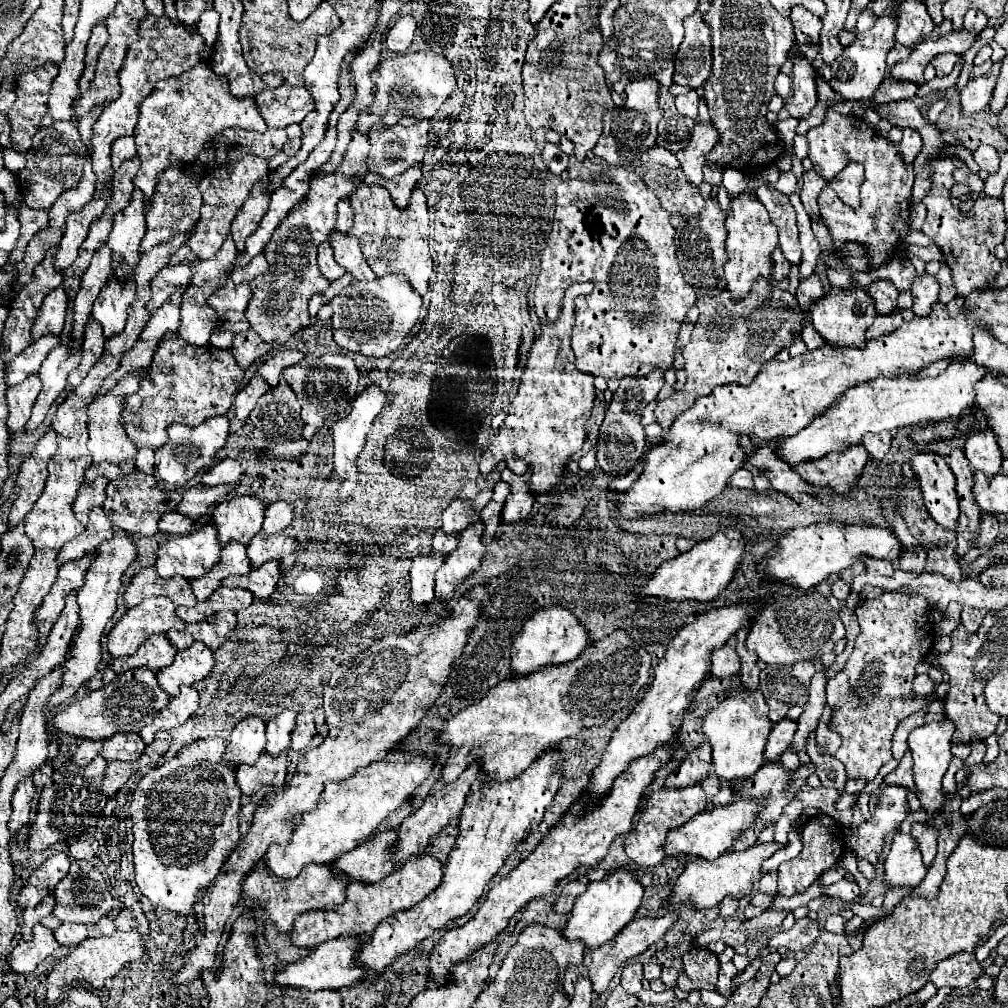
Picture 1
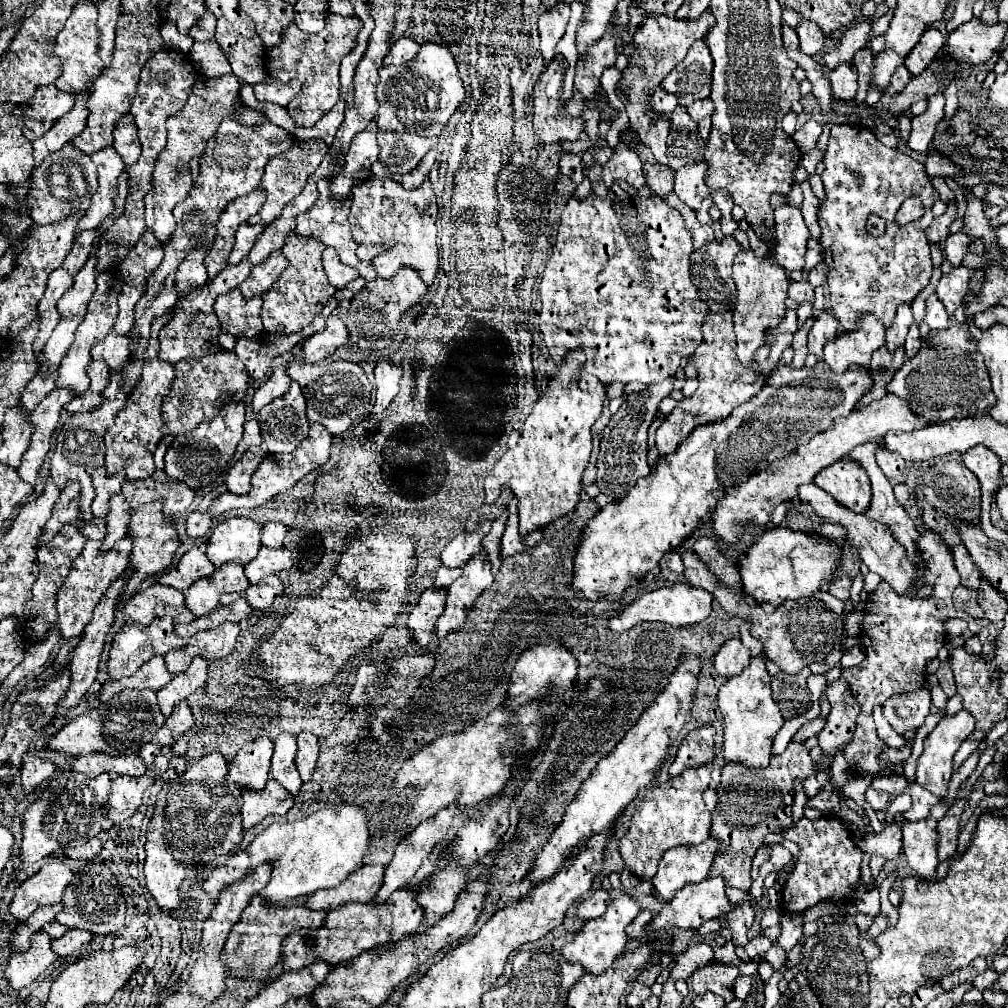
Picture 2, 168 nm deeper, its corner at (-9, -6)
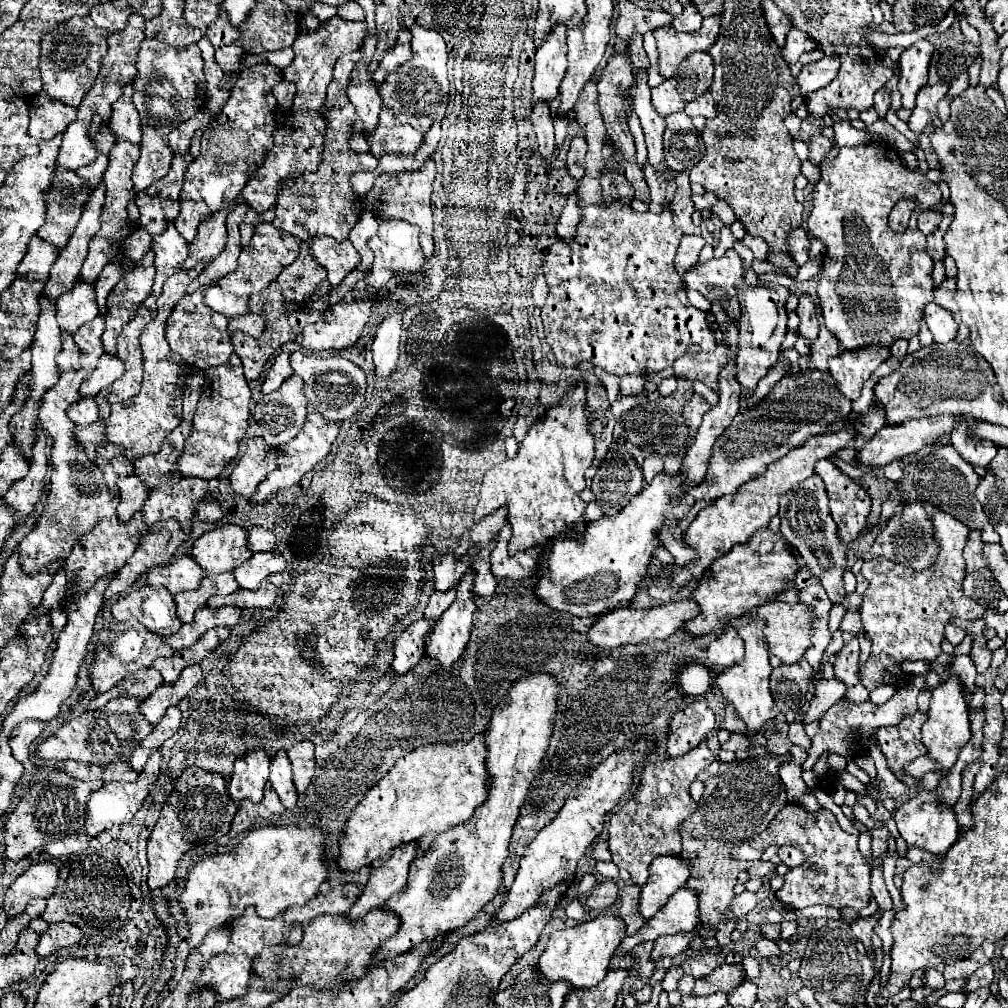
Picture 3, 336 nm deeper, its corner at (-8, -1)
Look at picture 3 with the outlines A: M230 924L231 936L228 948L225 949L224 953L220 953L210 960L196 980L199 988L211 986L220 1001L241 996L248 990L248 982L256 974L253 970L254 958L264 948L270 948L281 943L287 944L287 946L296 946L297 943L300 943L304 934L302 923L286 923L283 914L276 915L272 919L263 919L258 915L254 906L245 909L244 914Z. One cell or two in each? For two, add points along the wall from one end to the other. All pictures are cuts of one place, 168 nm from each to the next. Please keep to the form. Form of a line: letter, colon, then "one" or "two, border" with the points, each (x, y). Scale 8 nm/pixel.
A: one

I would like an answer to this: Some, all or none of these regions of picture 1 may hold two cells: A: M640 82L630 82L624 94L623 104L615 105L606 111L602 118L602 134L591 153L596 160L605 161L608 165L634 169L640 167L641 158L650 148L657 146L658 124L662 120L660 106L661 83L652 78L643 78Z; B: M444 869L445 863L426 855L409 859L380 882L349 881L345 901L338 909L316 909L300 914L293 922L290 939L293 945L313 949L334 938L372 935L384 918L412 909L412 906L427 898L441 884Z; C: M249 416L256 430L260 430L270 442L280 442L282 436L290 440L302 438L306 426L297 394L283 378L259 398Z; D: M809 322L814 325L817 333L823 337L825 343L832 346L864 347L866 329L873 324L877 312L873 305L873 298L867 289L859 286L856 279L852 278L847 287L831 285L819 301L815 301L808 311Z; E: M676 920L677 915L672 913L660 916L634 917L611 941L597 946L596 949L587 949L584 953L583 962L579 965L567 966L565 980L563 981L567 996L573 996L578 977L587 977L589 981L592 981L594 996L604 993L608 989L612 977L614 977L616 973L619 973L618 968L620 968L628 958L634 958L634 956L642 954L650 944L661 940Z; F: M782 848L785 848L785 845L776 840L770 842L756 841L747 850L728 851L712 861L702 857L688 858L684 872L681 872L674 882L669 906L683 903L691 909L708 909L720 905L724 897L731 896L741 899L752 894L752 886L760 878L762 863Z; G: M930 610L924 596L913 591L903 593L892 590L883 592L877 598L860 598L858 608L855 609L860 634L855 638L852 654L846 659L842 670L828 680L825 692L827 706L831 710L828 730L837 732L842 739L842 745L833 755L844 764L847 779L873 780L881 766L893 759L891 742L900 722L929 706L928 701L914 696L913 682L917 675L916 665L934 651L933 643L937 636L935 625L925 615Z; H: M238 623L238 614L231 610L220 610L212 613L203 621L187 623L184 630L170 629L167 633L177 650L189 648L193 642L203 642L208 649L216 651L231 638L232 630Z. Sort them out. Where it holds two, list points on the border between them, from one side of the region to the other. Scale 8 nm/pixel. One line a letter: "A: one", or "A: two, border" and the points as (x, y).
A: one
B: one
C: one
D: one
E: one
F: one
G: one
H: one

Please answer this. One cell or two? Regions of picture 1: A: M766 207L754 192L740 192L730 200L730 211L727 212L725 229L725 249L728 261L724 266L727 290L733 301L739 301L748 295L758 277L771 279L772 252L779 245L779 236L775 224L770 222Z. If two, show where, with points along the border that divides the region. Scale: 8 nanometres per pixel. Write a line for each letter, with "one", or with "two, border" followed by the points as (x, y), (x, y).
A: one

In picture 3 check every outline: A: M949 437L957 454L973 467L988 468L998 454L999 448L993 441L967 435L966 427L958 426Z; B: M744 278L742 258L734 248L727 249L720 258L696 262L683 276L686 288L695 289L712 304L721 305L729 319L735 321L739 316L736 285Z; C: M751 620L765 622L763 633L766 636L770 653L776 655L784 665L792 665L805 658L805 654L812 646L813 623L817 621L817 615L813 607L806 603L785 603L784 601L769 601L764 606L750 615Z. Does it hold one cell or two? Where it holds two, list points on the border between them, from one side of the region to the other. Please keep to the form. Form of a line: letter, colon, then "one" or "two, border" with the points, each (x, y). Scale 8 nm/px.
A: one
B: one
C: one

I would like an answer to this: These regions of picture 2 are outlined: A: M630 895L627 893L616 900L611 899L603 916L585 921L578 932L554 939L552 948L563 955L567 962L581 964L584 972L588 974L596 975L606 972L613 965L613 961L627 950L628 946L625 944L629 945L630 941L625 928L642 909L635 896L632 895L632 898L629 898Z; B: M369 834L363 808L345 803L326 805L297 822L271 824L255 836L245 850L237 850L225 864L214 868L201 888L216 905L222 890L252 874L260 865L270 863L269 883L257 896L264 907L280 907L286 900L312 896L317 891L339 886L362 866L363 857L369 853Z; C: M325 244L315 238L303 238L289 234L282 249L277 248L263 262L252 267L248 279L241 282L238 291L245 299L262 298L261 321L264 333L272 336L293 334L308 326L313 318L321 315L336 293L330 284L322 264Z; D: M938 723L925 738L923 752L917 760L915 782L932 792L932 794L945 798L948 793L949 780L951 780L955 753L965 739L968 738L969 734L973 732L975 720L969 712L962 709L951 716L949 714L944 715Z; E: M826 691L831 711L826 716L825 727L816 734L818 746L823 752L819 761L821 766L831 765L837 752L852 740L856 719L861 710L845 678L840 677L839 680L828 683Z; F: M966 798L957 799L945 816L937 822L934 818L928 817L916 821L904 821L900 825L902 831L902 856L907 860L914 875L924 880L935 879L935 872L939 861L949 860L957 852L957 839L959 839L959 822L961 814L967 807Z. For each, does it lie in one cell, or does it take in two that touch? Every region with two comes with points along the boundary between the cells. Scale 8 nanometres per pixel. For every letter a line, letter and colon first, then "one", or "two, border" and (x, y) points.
A: one
B: one
C: two, border (282, 248), (287, 264), (272, 286), (260, 296)
D: one
E: one
F: two, border (938, 822), (936, 825), (937, 856), (940, 860)

